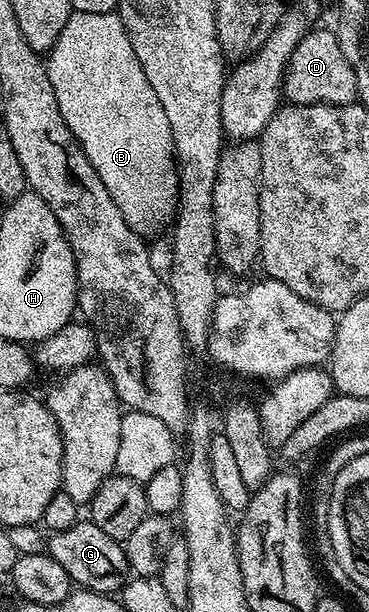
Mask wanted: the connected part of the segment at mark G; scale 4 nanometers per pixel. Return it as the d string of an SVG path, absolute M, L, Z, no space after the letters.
M80 520L69 528L54 531L46 539L45 550L61 564L61 568L65 568L65 572L69 572L72 583L84 590L111 596L122 591L129 581L124 543L113 540L113 536L101 532L101 528L89 520Z

